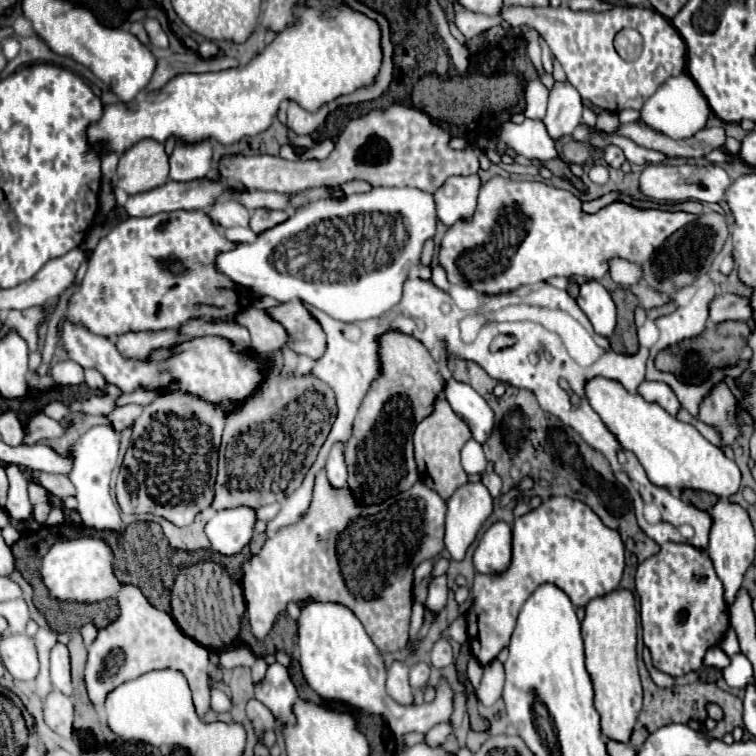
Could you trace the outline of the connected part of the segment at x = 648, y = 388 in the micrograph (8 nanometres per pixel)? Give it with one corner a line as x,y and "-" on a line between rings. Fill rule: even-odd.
643,380
637,388
637,394
641,394
647,402
657,402
659,406
663,406
671,416
677,414
677,408
679,408
679,402
673,394
673,390
665,384
665,382
649,382
649,380

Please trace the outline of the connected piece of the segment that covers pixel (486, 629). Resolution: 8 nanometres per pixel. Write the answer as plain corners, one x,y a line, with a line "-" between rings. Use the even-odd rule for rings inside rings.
551,498
525,516
519,516
513,524
511,566
499,576
475,574
471,592
475,606
467,614
473,656
487,666
509,646
517,614
537,586
547,582
555,584
571,598
575,608
585,608
589,600
619,588
623,568
625,556
621,536
617,530
609,530
583,502
573,498

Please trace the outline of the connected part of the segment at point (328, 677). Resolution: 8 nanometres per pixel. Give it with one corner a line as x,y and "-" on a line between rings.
313,602
301,610
299,618
299,652
301,652
301,670
307,684
323,698
345,702
353,708
363,710
365,714
381,716
387,720
393,734
401,736
413,730
431,730
439,722
447,722
453,710
453,692
445,680
436,687
436,696
429,704
429,712
415,712
413,706
401,706
389,698
385,692
385,660
371,638
365,634
365,628
351,610
337,604

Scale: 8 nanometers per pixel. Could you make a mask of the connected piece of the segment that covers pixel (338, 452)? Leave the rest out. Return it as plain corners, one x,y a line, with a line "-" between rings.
333,446
329,458
327,458
327,480
331,484
331,488
345,488
345,478
347,478
347,470
345,470
345,460
343,460
343,446

